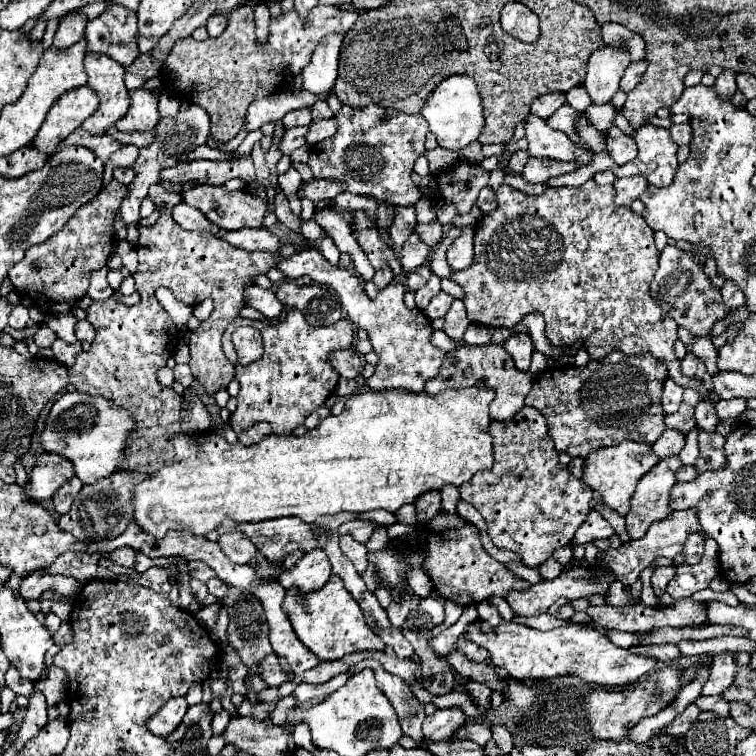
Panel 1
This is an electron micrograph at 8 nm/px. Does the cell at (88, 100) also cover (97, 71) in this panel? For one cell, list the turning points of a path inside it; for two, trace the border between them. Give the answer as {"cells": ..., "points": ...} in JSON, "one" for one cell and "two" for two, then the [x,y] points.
{"cells":"two","points":[[82,126],[82,123],[94,114],[94,111],[98,109],[100,104],[97,92],[88,84]]}

